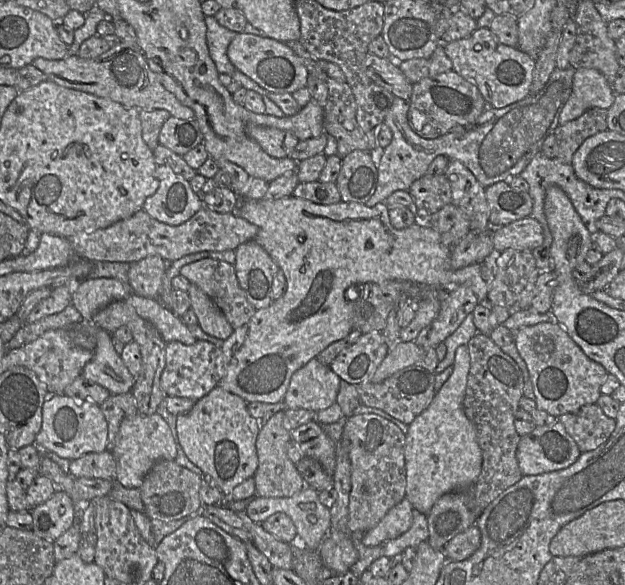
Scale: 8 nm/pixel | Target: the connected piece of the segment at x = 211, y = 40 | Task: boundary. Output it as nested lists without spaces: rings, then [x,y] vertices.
[[[205,16],[205,24],[208,51],[216,65],[218,73],[228,74],[234,81],[239,82],[247,90],[253,90],[262,96],[267,96],[267,93],[270,92],[269,90],[262,88],[239,71],[228,58],[228,46],[237,33],[221,26],[214,16]]]

